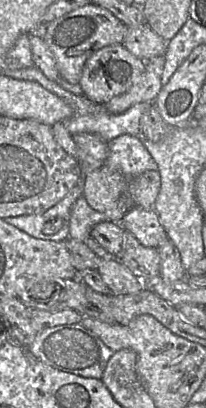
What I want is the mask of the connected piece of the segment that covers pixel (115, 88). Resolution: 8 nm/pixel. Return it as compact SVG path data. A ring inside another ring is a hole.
M123 44L106 46L93 53L85 62L79 85L86 98L105 105L112 98L128 91L145 69L145 62L132 55Z

